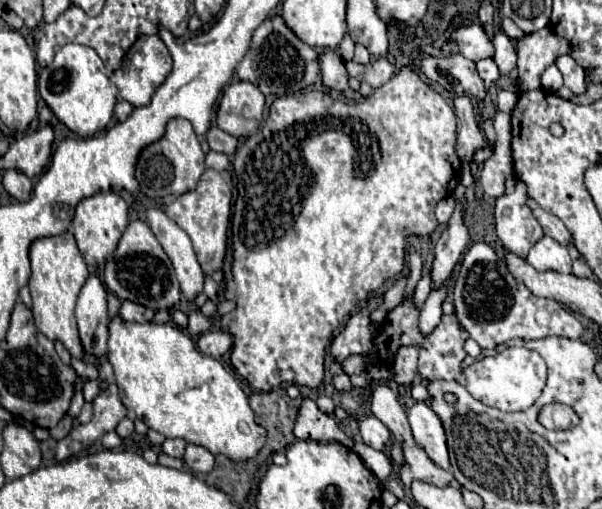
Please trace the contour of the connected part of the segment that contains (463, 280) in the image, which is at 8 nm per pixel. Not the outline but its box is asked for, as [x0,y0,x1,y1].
[452,243,584,349]

